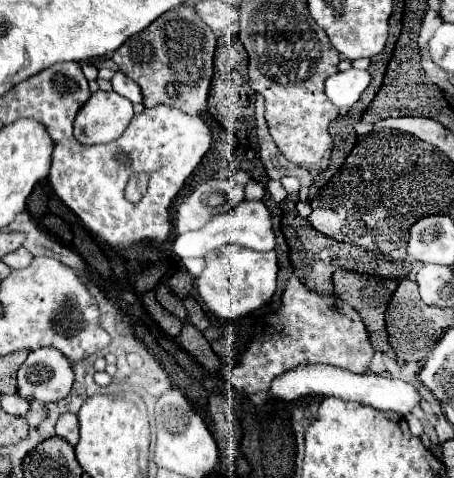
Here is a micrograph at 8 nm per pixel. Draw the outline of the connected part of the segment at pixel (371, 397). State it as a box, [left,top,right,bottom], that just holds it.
[271,365,421,415]

